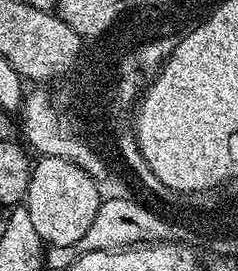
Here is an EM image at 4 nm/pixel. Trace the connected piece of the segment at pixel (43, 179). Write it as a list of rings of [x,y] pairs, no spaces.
[[[39,157],[33,165],[24,207],[34,230],[49,247],[70,248],[79,245],[100,213],[102,195],[99,183],[76,163],[62,157]]]

